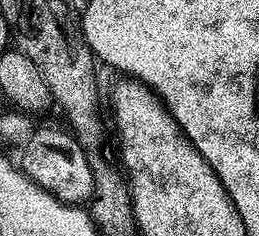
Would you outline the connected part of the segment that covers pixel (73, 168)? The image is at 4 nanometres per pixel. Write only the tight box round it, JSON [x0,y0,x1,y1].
[20,129,94,206]

